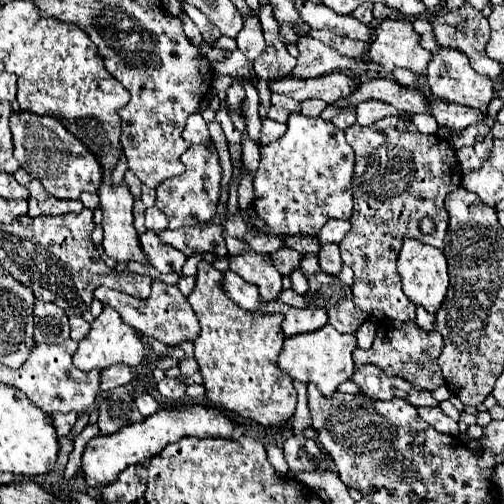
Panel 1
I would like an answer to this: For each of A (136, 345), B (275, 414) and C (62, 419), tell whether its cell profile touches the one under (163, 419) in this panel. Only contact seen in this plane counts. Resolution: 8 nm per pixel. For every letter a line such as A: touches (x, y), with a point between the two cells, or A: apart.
A: apart
B: touches (219, 409)
C: apart

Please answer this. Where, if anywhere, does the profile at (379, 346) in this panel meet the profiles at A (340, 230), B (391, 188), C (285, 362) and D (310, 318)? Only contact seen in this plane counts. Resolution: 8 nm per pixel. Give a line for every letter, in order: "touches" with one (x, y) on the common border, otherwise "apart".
A: apart
B: touches (399, 320)
C: touches (352, 357)
D: apart

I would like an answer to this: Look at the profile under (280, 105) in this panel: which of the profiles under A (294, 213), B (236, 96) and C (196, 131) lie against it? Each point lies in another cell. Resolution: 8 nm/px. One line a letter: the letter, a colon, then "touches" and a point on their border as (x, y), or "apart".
A: touches (289, 114)
B: apart
C: apart

